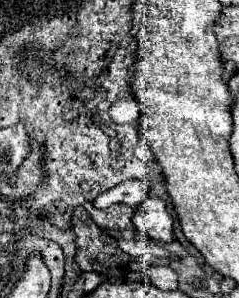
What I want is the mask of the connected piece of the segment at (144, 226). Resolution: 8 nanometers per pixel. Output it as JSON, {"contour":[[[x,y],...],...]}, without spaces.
{"contour":[[[148,197],[140,205],[140,209],[134,215],[134,225],[140,233],[144,233],[154,241],[160,241],[160,243],[174,241],[172,217],[168,215],[166,205],[160,197]]]}

